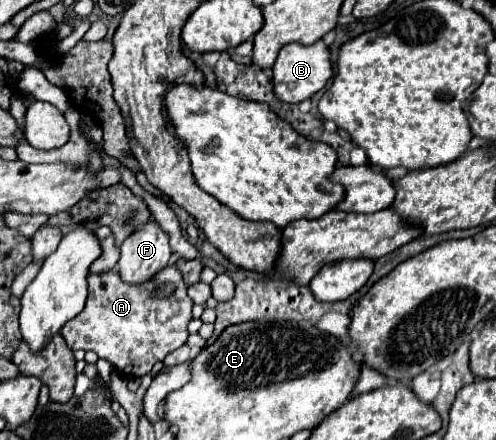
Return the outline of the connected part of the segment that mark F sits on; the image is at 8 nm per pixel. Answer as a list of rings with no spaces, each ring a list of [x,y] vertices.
[[[147,222],[135,230],[121,246],[117,272],[127,284],[149,282],[169,264],[169,236],[155,222]]]

